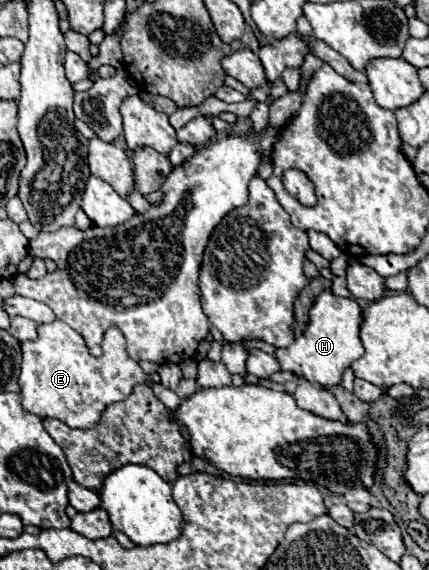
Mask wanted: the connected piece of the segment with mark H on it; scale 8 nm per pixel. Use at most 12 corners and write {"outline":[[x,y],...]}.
{"outline":[[324,291],[282,371],[338,385],[364,355],[364,309]]}

